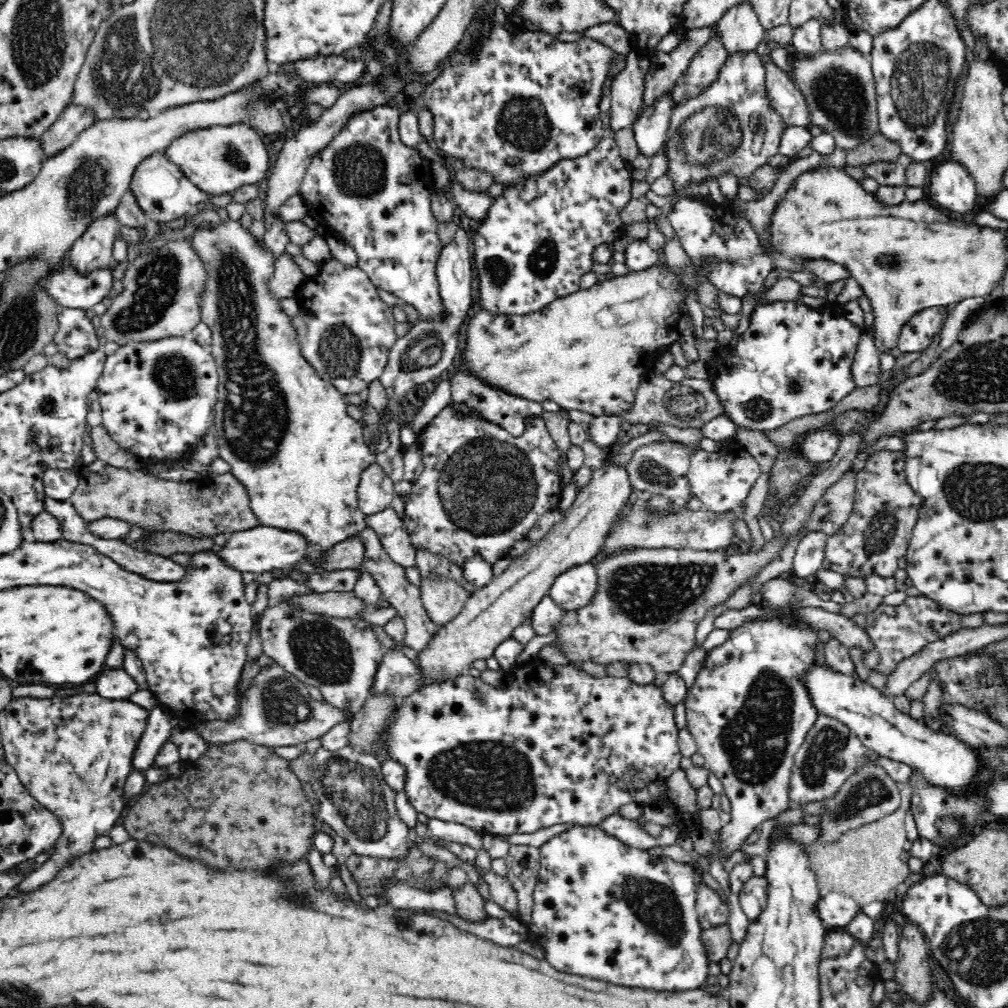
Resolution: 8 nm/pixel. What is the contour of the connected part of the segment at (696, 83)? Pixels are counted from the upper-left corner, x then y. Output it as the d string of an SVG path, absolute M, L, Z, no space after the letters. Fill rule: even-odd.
M716 24L712 27L712 35L687 69L687 74L689 74L687 83L685 85L682 81L675 83L675 99L680 101L682 94L697 97L711 89L721 75L722 69L726 68L730 56L730 51L726 49L726 44L722 40L720 24Z

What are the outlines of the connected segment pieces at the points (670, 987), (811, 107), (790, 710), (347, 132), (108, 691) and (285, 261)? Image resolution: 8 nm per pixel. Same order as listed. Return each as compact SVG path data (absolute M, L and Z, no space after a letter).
M601 826L598 828L570 828L560 834L552 836L550 840L542 844L539 847L539 868L538 876L536 876L536 884L534 886L533 900L531 905L531 914L530 920L527 924L530 937L528 940L532 944L536 944L543 951L545 956L544 960L551 964L553 968L556 968L559 972L569 973L572 975L577 975L583 979L592 979L600 980L603 983L609 983L617 985L618 987L630 987L630 988L641 988L648 989L651 991L683 991L683 990L692 990L696 988L701 988L707 985L707 978L710 972L710 957L708 957L708 949L704 945L704 939L702 939L702 925L701 920L699 919L699 914L696 907L696 884L699 882L699 875L695 873L694 869L687 865L686 863L676 862L670 857L660 857L657 861L650 861L648 851L643 851L631 846L628 846L625 842L618 840L618 837L610 836Z
M848 42L836 49L823 47L818 53L806 57L792 56L788 60L787 74L806 103L810 127L820 128L830 134L835 146L840 146L846 152L860 148L874 137L882 135L871 56Z
M780 621L746 623L731 630L728 640L707 654L695 683L687 691L686 727L703 754L705 765L722 782L731 804L731 821L722 829L721 844L716 844L727 852L738 849L757 825L789 806L795 754L819 715L795 674L814 661L814 646L818 641L817 633L788 627Z
M390 105L374 107L366 113L355 115L353 119L346 124L345 128L342 128L340 134L336 135L334 140L332 140L330 144L327 144L324 150L321 150L314 156L310 166L307 168L299 193L304 197L304 200L306 200L306 206L308 206L307 214L312 216L318 224L335 230L337 236L341 234L341 238L353 247L359 256L358 268L370 277L370 280L377 288L386 290L386 292L394 294L394 296L401 298L401 300L404 300L408 304L412 304L419 312L418 320L428 323L441 323L445 321L449 315L439 289L440 281L437 279L438 262L440 262L440 255L446 250L446 245L441 241L441 236L438 234L438 222L436 222L436 219L432 218L432 211L430 210L430 192L432 188L430 163L419 154L417 147L410 147L410 144L406 144L406 140L400 139L400 132L398 132L400 116L402 116L401 111Z
M106 668L94 682L96 684L95 693L110 701L126 701L138 690L138 685L124 669Z
M280 254L276 262L276 272L270 281L272 290L280 298L292 298L296 296L300 288L306 286L308 276L302 267L296 263L296 258L292 254Z

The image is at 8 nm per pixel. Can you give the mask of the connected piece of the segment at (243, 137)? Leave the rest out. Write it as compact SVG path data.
M246 124L215 125L177 138L167 148L167 155L201 191L220 195L233 193L242 185L260 184L270 177L273 161L267 143L268 138L260 138L260 134Z

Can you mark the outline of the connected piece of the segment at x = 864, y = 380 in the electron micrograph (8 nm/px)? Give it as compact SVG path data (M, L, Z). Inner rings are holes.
M864 334L854 359L853 371L857 377L857 386L868 386L878 384L880 376L887 376L882 372L880 363L881 348L878 348L875 337Z

